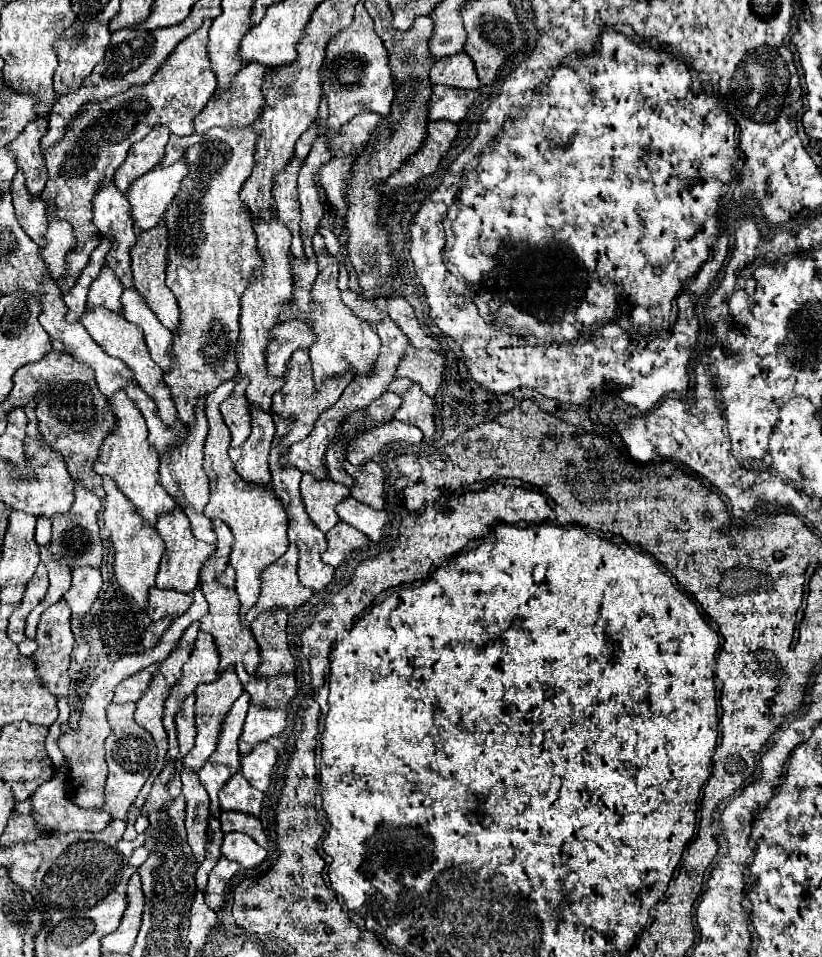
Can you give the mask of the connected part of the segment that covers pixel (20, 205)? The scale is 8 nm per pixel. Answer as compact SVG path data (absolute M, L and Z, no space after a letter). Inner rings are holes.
M18 169L16 177L12 179L12 205L16 211L16 219L20 221L20 225L24 225L24 231L32 237L32 241L42 245L46 233L46 205L42 197L28 195L22 169Z

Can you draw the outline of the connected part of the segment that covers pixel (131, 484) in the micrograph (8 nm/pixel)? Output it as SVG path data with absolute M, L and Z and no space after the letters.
M124 391L116 393L110 399L110 403L112 403L114 415L116 415L116 429L104 441L104 445L100 449L100 455L94 461L94 471L100 477L112 479L118 485L118 489L134 503L138 513L142 513L142 519L148 525L154 527L160 515L168 515L176 507L172 497L168 497L168 493L164 493L164 489L158 481L158 461L160 461L160 457L154 451L154 447L148 443L148 427L146 427L146 421L142 417L142 413L126 397L126 393Z

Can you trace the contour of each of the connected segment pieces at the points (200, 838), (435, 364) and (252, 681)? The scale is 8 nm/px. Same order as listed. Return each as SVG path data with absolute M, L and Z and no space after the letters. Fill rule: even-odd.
M184 769L182 771L182 793L186 797L186 833L188 833L188 845L196 857L196 865L204 861L206 853L206 835L208 835L208 793L200 785L198 775Z
M406 349L406 357L400 361L396 377L408 377L418 383L430 397L436 395L442 383L444 373L444 357L432 349Z
M236 665L236 673L244 685L244 691L250 693L250 703L260 707L288 707L298 693L298 685L292 675L258 679L250 677L242 665Z

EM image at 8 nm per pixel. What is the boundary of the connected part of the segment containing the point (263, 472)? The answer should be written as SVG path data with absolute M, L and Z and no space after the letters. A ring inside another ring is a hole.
M252 409L252 433L248 441L238 447L230 449L230 459L236 467L236 473L254 485L268 485L270 483L270 449L274 439L274 423L272 415L260 409Z

